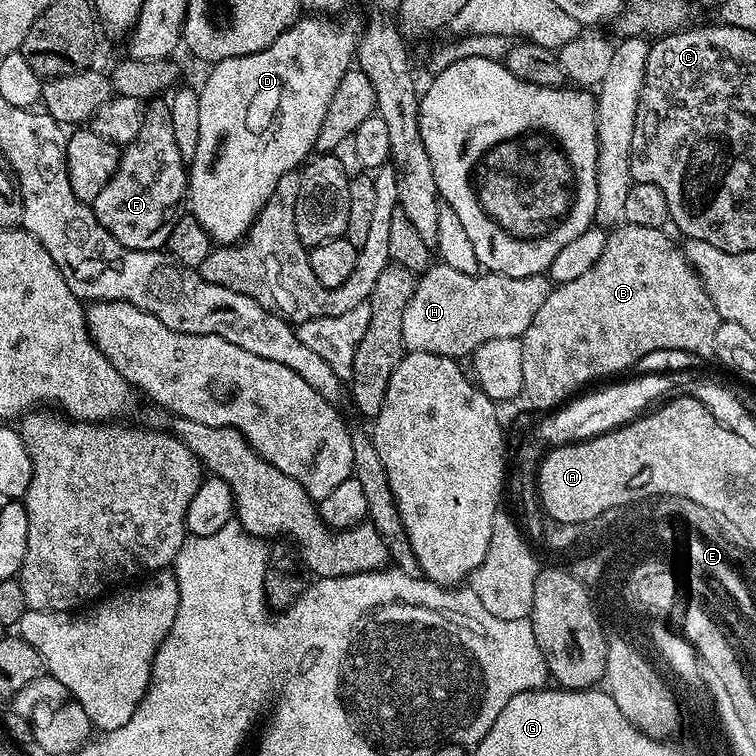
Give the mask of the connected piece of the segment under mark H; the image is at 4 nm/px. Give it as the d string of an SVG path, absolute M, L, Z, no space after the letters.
M442 262L433 263L428 271L417 279L414 294L410 302L406 302L406 314L402 314L402 338L405 349L408 352L468 358L474 349L482 346L482 342L490 342L490 338L519 338L523 336L526 326L534 322L534 314L542 310L542 302L546 302L553 287L552 281L544 274L510 278L485 271L475 276L462 274L459 270L454 270L454 266L446 266Z

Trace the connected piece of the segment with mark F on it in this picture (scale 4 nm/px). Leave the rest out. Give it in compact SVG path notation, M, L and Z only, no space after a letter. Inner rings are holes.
M153 103L144 113L144 125L138 130L138 138L133 144L127 145L120 153L120 165L116 172L106 182L102 194L91 204L91 210L98 218L98 222L114 239L122 242L122 246L134 250L155 252L167 245L170 234L182 215L188 195L188 168L186 158L178 150L178 142L174 140L174 126L170 118L167 103Z

